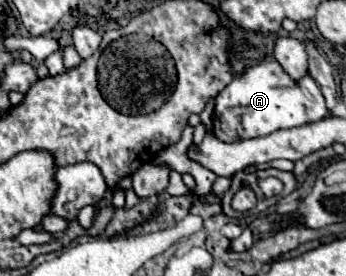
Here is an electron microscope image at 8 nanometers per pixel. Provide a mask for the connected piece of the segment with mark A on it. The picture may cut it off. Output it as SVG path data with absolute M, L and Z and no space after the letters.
M273 57L247 69L243 77L235 77L215 99L213 135L221 141L237 141L251 137L265 137L277 129L293 129L311 121L327 117L325 99L317 83L305 75L301 81L291 81Z

